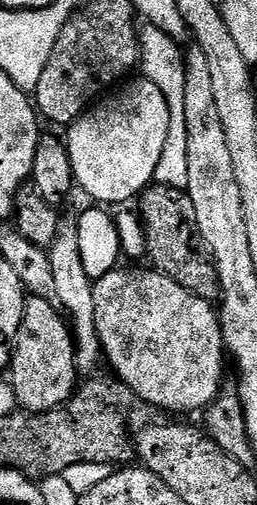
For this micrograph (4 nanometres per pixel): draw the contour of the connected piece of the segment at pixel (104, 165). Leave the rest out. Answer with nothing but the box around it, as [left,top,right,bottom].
[65,79,169,207]

